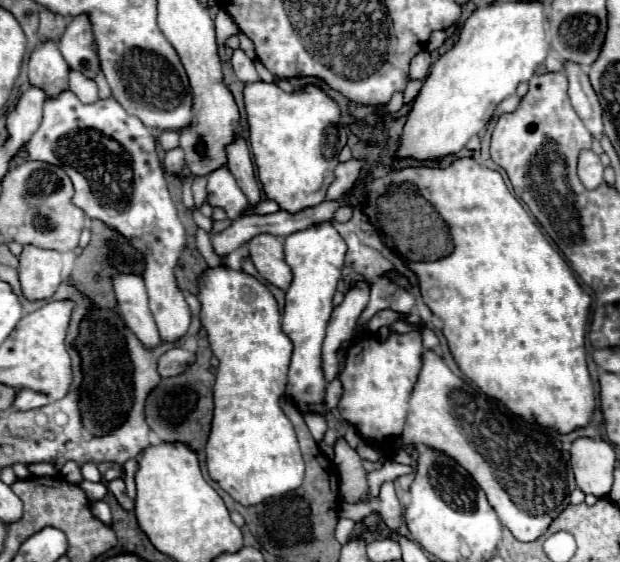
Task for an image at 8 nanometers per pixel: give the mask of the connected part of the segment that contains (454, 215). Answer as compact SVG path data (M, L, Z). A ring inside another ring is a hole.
M471 157L453 161L449 169L401 169L385 177L375 177L369 179L363 187L351 187L337 201L323 201L317 207L303 209L295 215L287 211L277 211L273 215L243 215L235 219L231 227L213 235L215 253L219 257L229 255L261 233L287 237L323 221L331 221L335 209L341 205L369 203L365 213L373 217L373 199L385 193L389 183L409 183L411 187L395 187L389 191L389 195L383 195L377 201L377 219L381 223L385 243L407 261L421 261L409 263L409 269L413 269L419 279L421 295L427 307L443 319L443 335L459 369L485 395L501 401L507 409L511 409L511 413L523 417L525 421L539 423L559 433L571 433L579 427L587 427L595 413L595 389L589 377L585 353L585 327L591 297L577 283L570 266L550 243L541 227L529 217L519 199L507 189L503 177L497 171L477 165Z

